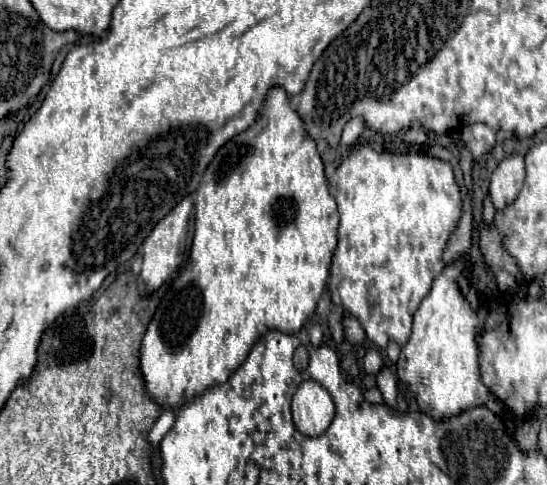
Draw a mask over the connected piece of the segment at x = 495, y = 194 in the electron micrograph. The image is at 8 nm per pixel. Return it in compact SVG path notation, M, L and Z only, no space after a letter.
M508 156L498 164L490 178L490 198L496 212L502 212L510 206L518 192L522 190L524 182L524 158L522 156Z

